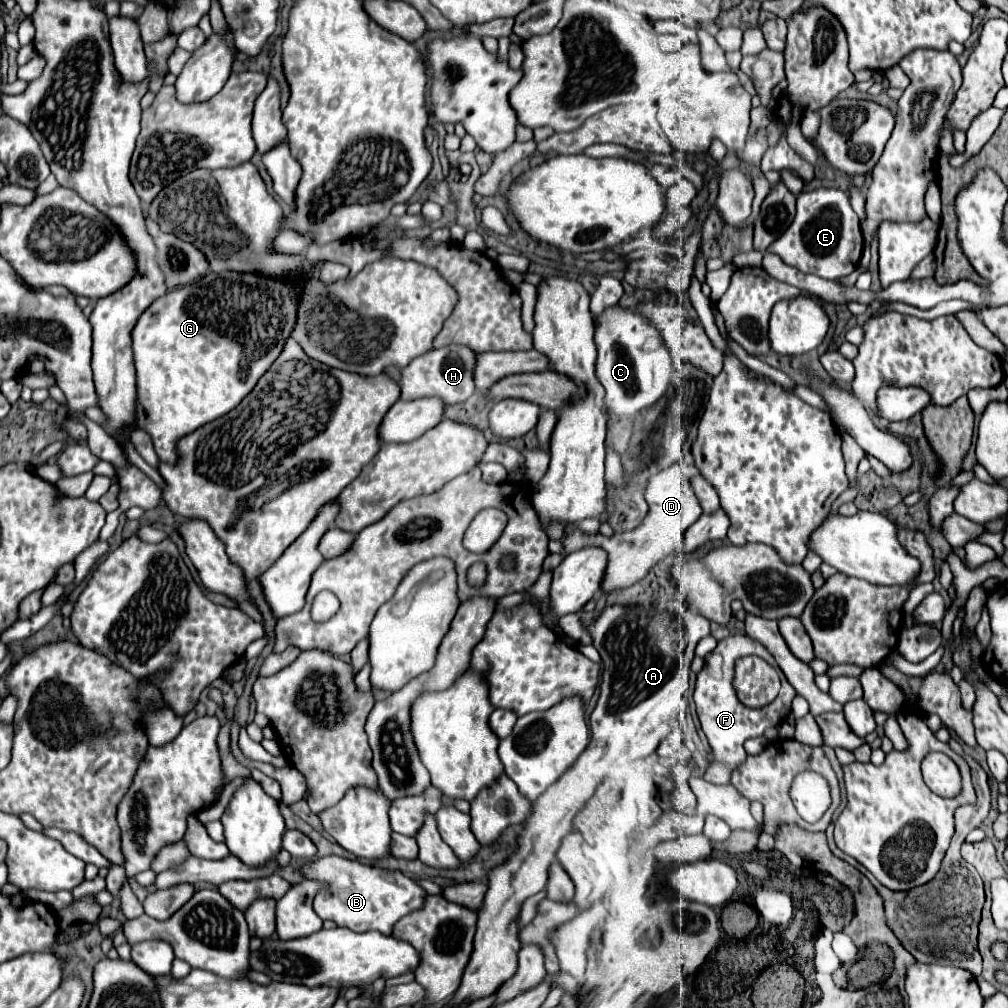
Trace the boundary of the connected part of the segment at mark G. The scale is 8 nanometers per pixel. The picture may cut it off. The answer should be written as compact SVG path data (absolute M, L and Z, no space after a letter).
M208 272L194 284L166 292L142 312L132 330L138 388L132 426L144 428L150 434L160 462L176 464L180 438L228 414L254 390L258 380L270 370L284 350L284 342L288 338L286 324L296 322L294 312L298 310L300 296L304 294L302 284L306 280L308 272L292 272L286 280L276 276L266 278L258 272Z

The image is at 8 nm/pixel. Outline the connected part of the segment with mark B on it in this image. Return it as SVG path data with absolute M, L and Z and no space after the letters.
M326 856L314 860L304 866L304 874L310 880L320 880L328 884L314 898L314 912L322 920L334 920L338 926L348 928L352 932L378 930L382 934L390 934L392 926L400 918L424 908L428 896L428 892L420 884L416 884L412 878L404 876L398 870L384 870L340 856Z

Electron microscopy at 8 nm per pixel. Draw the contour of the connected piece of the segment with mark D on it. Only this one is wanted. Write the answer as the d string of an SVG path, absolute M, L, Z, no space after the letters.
M676 464L666 470L660 470L648 480L644 498L650 506L650 512L644 518L642 526L638 526L632 532L622 532L608 538L602 534L586 536L580 530L576 530L574 534L564 535L562 538L565 554L579 550L580 546L598 546L608 552L608 564L602 578L602 586L600 586L602 592L606 594L640 582L652 570L652 566L658 564L658 560L664 560L666 556L670 556L678 544L682 546L686 528L692 526L700 518L700 504L696 502L696 496L692 494L688 478L682 474L680 466Z

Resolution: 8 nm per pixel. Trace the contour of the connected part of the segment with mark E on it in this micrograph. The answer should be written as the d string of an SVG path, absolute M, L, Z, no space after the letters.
M818 188L798 194L796 218L790 228L770 244L768 252L778 254L788 266L804 274L818 274L826 280L838 280L858 268L864 240L860 232L858 214L850 206L846 192L836 188Z

